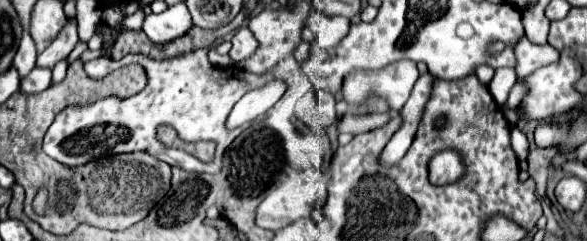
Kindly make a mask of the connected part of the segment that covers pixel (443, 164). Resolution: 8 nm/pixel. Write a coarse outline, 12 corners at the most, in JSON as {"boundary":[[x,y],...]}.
{"boundary":[[455,150],[435,154],[429,162],[433,184],[451,184],[463,176]]}

